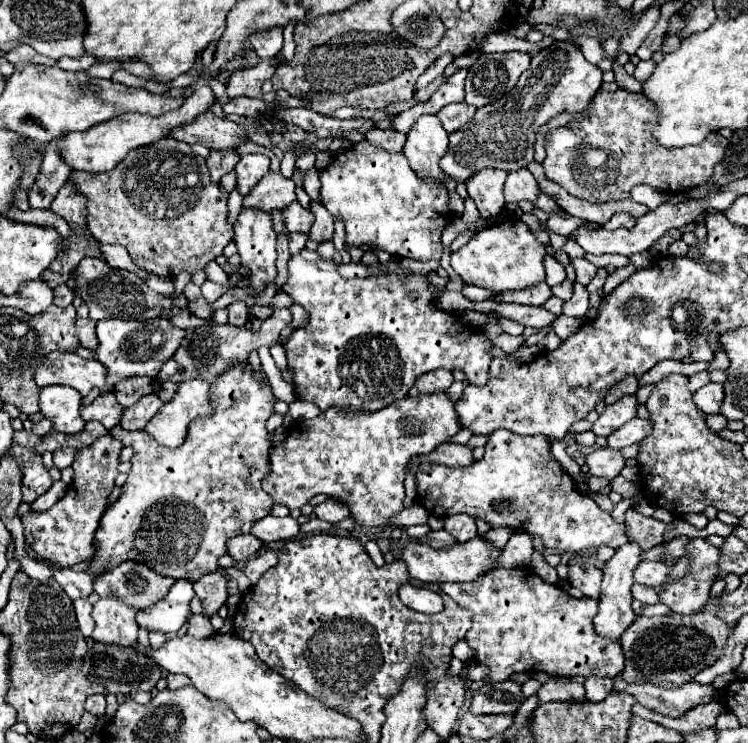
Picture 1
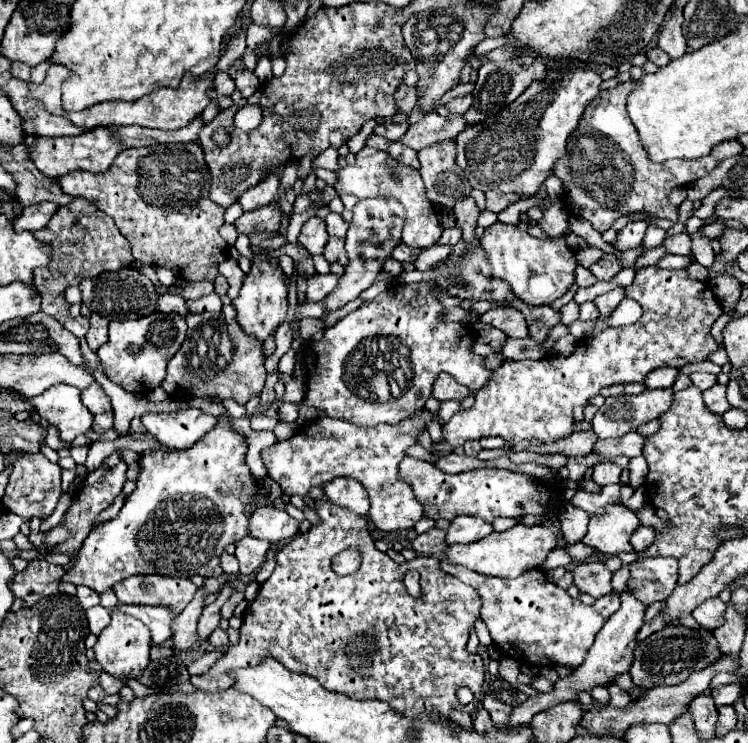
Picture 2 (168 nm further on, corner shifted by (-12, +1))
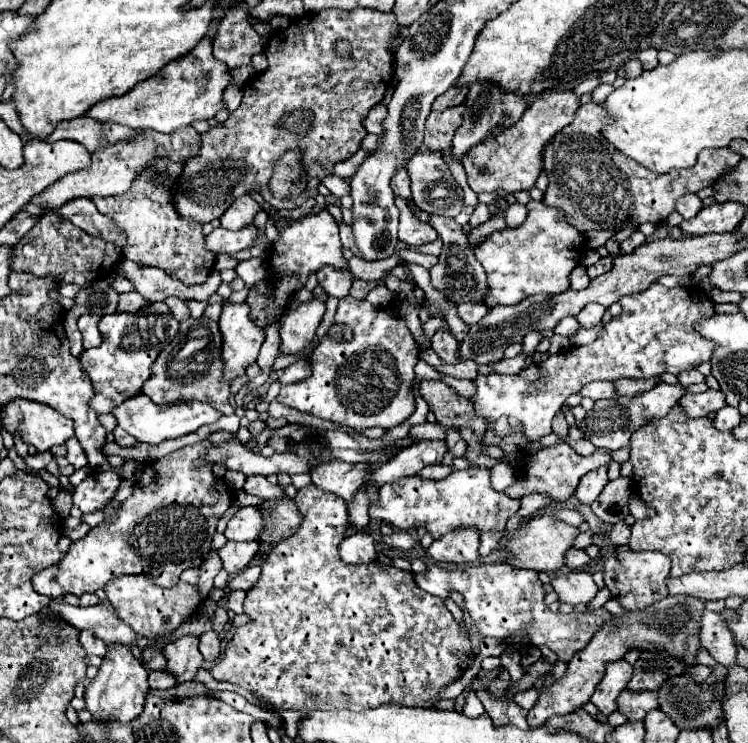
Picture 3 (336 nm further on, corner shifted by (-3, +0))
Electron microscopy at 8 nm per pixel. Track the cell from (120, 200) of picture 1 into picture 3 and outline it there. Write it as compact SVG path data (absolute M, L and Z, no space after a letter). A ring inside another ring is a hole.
M167 159L155 161L151 169L145 169L133 183L131 191L125 195L113 197L93 197L103 215L117 221L121 229L127 233L127 249L125 257L143 265L159 267L169 275L177 277L185 285L201 285L207 281L209 273L215 265L215 255L205 249L205 235L201 233L201 225L197 221L183 221L175 213L171 205L169 187L179 179L183 163L173 163Z

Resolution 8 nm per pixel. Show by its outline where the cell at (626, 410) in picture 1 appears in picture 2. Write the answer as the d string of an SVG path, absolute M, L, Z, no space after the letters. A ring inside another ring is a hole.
M644 390L636 396L614 396L606 398L604 406L598 408L592 426L598 438L620 438L642 424L660 418L670 408L672 390Z

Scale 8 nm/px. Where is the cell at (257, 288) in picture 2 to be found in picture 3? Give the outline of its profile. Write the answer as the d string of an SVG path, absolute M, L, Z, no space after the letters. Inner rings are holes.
M245 303L223 305L219 329L223 337L223 377L233 381L245 375L245 369L255 363L257 353L265 341L265 329L253 325Z

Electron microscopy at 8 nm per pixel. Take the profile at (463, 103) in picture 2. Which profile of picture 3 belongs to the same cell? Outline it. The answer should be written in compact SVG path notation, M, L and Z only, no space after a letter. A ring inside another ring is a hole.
M463 105L451 107L443 113L431 111L431 115L427 117L427 123L425 123L425 141L423 141L427 145L427 149L437 151L437 153L451 149L451 139L455 135L455 129L463 121L463 111L465 111Z

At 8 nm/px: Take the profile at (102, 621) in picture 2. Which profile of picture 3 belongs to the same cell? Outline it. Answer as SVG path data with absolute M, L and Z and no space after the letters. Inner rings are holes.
M83 631L83 633L79 635L79 643L81 643L83 649L87 651L87 655L97 655L97 657L101 657L101 659L107 655L107 645L105 645L101 639L97 639L93 633Z

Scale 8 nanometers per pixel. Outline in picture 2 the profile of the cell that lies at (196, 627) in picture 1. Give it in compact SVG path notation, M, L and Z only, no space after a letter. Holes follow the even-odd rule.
M216 628L210 636L208 636L208 642L214 646L214 648L224 648L228 644L228 634L222 630L222 628Z

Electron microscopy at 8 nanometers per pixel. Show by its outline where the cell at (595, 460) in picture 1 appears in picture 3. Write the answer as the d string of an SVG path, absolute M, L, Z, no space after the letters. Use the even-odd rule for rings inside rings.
M601 465L599 469L587 473L587 475L579 481L579 485L577 485L577 489L575 489L575 497L577 497L583 505L591 505L591 503L599 497L599 493L603 491L603 487L605 487L607 483L609 483L609 479L607 479L607 465Z

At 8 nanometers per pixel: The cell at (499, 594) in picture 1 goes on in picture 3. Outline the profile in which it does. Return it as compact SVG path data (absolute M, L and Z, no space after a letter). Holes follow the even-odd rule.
M479 563L479 565L469 565L465 571L447 571L437 565L431 565L427 573L415 575L415 583L423 591L443 599L449 597L451 589L459 591L465 597L465 607L471 615L471 621L483 635L503 641L511 637L515 631L525 629L531 645L535 647L547 645L563 661L571 661L571 657L577 651L585 649L595 629L599 629L603 621L611 619L611 613L605 611L603 607L597 611L571 613L571 615L549 611L549 607L543 603L545 589L537 577L537 571L517 569L507 563Z

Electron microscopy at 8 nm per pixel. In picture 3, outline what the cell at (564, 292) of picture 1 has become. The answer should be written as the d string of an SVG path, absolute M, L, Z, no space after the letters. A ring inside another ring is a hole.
M577 265L571 273L571 289L585 289L589 285L589 275L585 271L585 265Z

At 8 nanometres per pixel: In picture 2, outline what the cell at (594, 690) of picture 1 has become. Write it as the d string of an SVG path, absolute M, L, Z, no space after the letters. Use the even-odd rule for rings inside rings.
M610 684L608 686L608 692L610 692L610 706L616 706L616 708L624 708L628 702L632 702L630 694L620 690L616 684Z

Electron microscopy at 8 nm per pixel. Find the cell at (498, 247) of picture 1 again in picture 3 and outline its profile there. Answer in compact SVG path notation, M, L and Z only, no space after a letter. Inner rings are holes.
M529 201L527 209L527 221L521 227L495 231L475 247L475 257L487 271L489 291L483 299L487 307L515 305L535 293L563 293L569 289L571 271L581 263L585 235L567 223L565 213L541 201Z

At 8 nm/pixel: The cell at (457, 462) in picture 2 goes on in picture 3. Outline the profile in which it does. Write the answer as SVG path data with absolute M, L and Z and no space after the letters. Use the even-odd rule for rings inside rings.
M429 465L427 469L421 469L417 475L421 477L421 479L443 479L443 477L447 477L451 473L451 467L447 467L447 465Z

